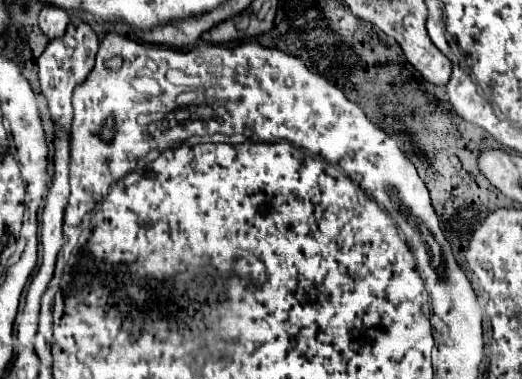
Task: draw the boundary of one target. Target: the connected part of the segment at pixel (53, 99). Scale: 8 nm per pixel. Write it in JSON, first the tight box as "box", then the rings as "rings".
{"box":[37,17,99,129],"rings":[[[71,17],[65,35],[57,37],[57,39],[51,39],[49,45],[45,47],[43,55],[37,61],[39,63],[41,89],[43,89],[43,95],[47,97],[53,123],[57,123],[63,129],[71,127],[71,119],[73,119],[73,107],[71,107],[73,89],[75,89],[77,83],[83,83],[85,77],[89,75],[89,71],[93,69],[97,47],[99,47],[99,41],[97,41],[95,31],[91,29],[91,25],[87,25],[79,17]]]}

